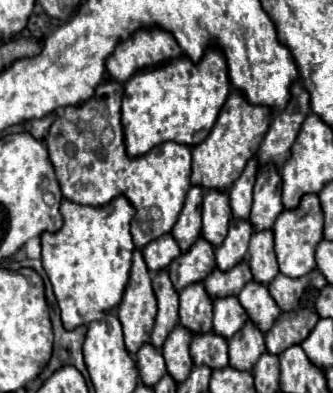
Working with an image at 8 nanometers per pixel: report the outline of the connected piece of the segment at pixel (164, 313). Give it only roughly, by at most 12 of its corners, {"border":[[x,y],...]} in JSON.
{"border":[[166,270],[154,272],[158,314],[150,344],[160,350],[178,324],[178,294]]}

